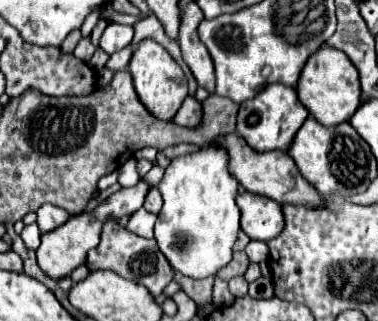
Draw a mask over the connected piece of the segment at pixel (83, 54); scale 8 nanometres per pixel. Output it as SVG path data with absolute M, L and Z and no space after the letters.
M86 38L86 40L80 40L78 42L78 46L76 46L76 50L72 52L78 60L82 60L82 62L88 62L90 58L92 58L92 54L96 52L96 48L92 46L92 42L90 42L90 38Z

